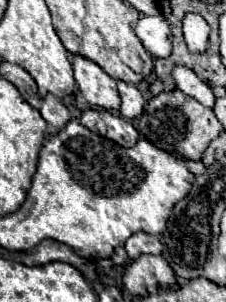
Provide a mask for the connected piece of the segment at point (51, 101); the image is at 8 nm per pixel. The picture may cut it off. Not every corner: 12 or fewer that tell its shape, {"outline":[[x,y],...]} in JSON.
{"outline":[[52,94],[40,108],[50,134],[70,120],[68,108]]}

